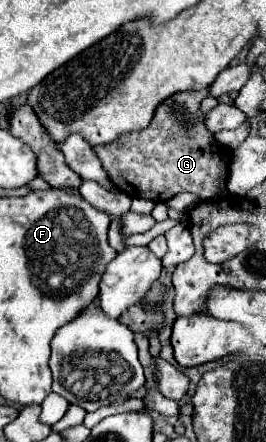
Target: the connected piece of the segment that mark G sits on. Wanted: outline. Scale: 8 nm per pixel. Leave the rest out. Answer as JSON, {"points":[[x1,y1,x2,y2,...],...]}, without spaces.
{"points":[[209,89,197,93,175,93,169,101,163,101,157,107,147,129,129,133,129,137,121,137,121,141,115,141,113,145,93,147,111,183,129,197,143,197,155,203,165,203,183,191,195,193,201,199,211,199,217,193,215,179,219,167,229,161,229,151,213,145,211,133,203,125,205,117,199,111,199,103,207,95]]}

